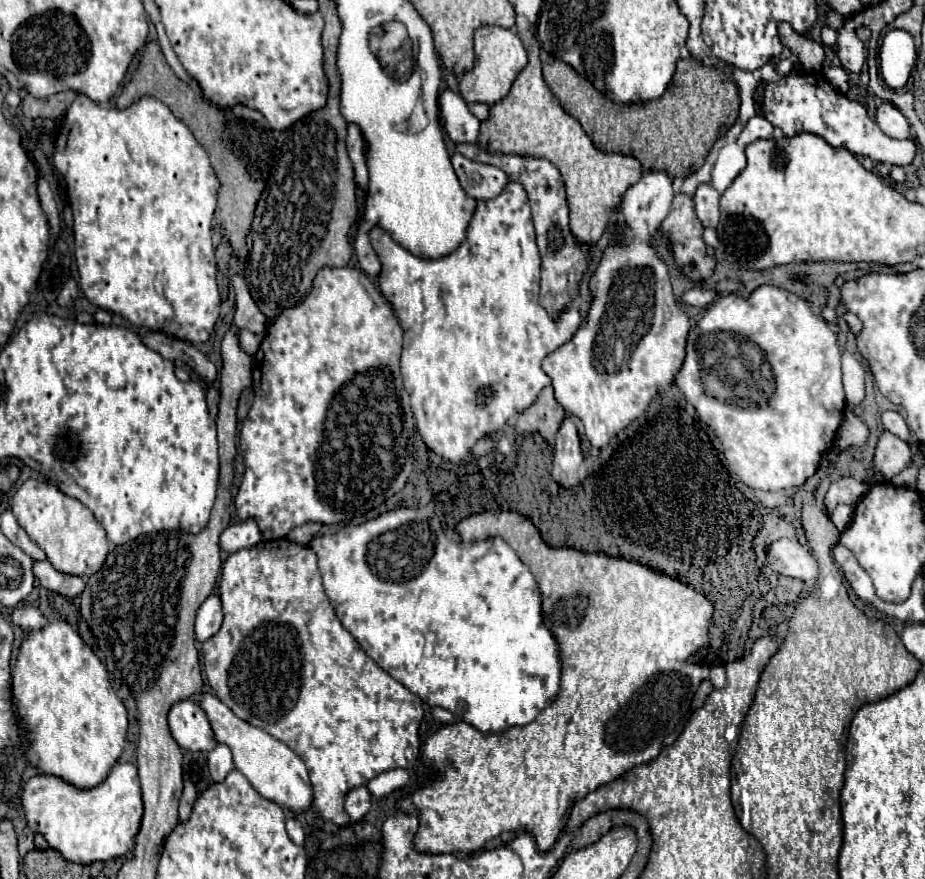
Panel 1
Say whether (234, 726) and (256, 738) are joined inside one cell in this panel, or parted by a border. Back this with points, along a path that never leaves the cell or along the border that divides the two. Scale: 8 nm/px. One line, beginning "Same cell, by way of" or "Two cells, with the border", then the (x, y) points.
Same cell, by way of (243, 731)

